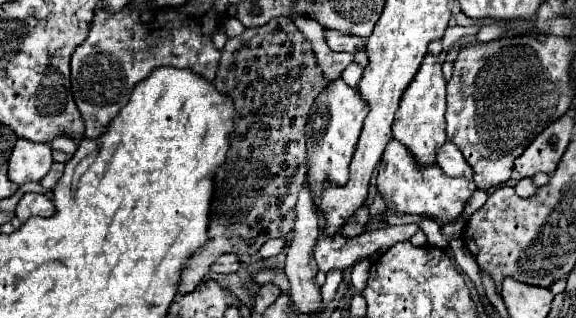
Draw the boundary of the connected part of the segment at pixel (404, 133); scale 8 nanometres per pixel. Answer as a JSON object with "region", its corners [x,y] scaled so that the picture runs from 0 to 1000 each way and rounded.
{"region":[[[741,170],[717,258],[696,302],[693,346],[682,384],[682,434],[707,459],[710,484],[720,497],[724,522],[752,522],[766,453],[773,453],[773,245],[766,233],[762,182]]]}

